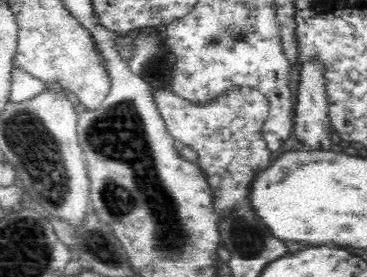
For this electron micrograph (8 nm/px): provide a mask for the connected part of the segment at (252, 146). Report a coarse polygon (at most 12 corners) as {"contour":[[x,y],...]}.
{"contour":[[249,86],[191,103],[152,97],[173,138],[196,151],[223,216],[273,152],[270,110]]}

